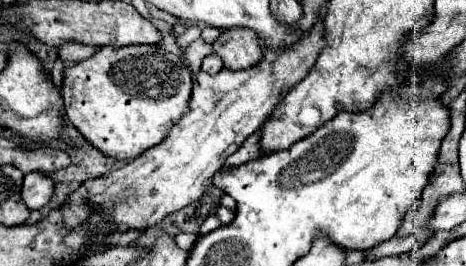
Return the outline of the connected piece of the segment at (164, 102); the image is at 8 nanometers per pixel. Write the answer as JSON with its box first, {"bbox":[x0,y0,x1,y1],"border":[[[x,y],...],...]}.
{"bbox":[61,46,193,160],"border":[[[103,46],[91,58],[65,68],[61,94],[65,100],[65,114],[73,126],[101,152],[123,160],[137,158],[167,138],[169,130],[189,110],[191,88],[193,84],[185,62],[171,52],[165,52],[161,46],[133,46],[117,50]]]}

